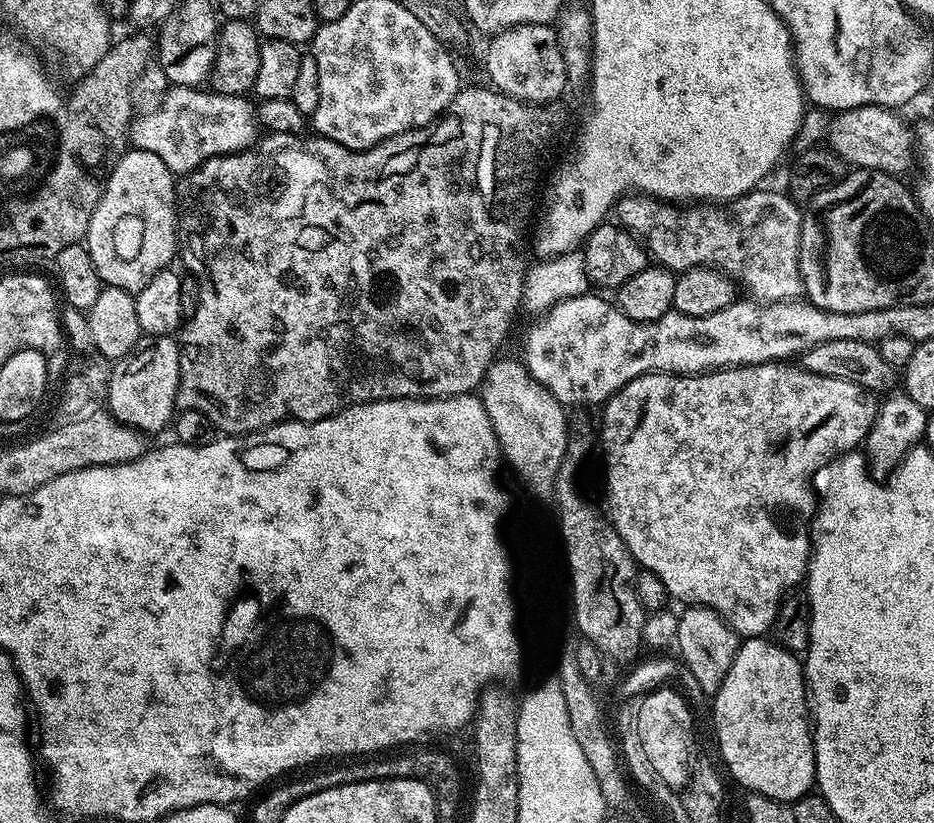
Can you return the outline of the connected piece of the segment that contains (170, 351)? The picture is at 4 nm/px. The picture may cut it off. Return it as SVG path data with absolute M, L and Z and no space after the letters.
M157 336L151 342L141 343L135 352L115 361L111 367L106 408L116 421L128 424L141 434L160 432L167 424L169 427L178 408L176 391L180 385L179 343L172 336Z

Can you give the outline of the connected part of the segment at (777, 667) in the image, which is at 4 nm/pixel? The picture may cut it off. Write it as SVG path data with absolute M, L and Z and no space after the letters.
M748 638L741 643L736 651L734 662L722 682L722 686L714 693L712 704L712 720L716 723L716 740L720 743L720 756L728 767L728 772L744 788L749 788L749 793L765 796L771 800L800 800L813 791L816 782L816 751L812 745L812 726L810 723L810 701L808 689L804 682L804 670L801 661L793 653L786 651L779 644L768 638Z

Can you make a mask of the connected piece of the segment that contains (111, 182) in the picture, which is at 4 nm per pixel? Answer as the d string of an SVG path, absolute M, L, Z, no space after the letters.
M132 148L114 166L104 184L104 193L90 218L86 247L94 262L94 270L98 270L101 281L107 287L121 288L133 294L141 292L154 278L154 274L165 271L168 264L178 252L178 201L176 199L177 181L174 174L158 158L158 154L143 152L140 148Z

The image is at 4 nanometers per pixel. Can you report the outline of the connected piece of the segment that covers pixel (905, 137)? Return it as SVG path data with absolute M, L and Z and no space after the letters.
M877 104L837 112L832 116L832 125L828 128L827 147L838 153L845 165L904 174L912 160L914 164L914 132L908 129L902 117L896 115L900 114Z

